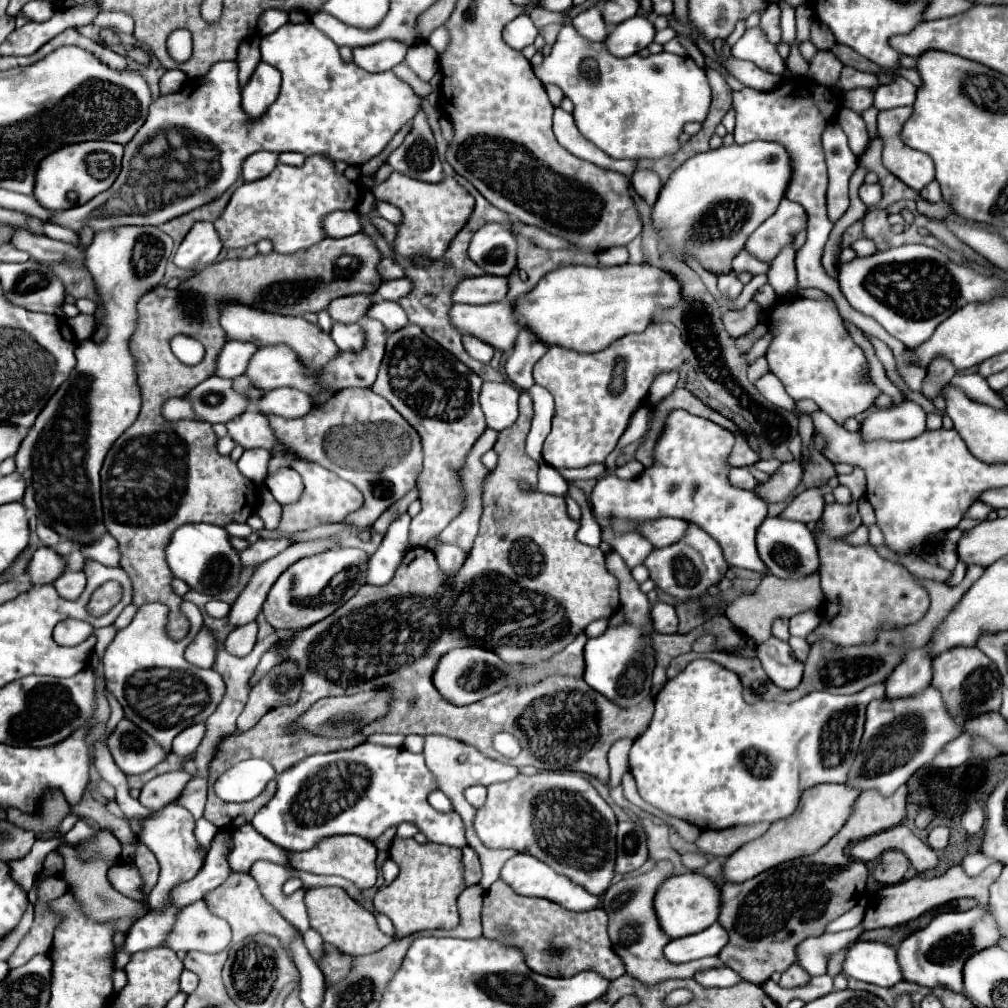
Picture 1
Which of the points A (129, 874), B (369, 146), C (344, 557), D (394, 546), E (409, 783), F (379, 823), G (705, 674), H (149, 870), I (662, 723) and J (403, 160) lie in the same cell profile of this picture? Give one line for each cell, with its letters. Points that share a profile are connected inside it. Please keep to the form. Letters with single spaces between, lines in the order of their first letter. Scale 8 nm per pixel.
A
B
C
D
E F
G I
H
J

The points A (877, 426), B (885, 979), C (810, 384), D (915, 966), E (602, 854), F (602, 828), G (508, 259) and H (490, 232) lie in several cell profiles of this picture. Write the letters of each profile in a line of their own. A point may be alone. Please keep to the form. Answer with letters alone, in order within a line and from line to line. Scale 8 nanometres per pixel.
A
B
C
D
E F
G H

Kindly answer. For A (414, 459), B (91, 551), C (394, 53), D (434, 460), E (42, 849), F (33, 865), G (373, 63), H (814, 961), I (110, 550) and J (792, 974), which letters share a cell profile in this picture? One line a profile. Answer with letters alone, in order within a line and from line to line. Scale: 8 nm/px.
A
B I
C G
D
E F
H
J

